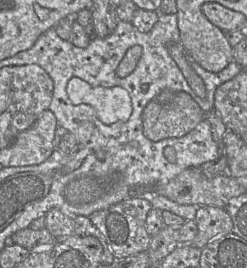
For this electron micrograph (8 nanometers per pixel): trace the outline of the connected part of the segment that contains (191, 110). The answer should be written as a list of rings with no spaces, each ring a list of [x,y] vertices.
[[[174,92],[165,101],[152,99],[142,112],[144,135],[151,141],[179,138],[192,131],[205,113],[186,92]]]

